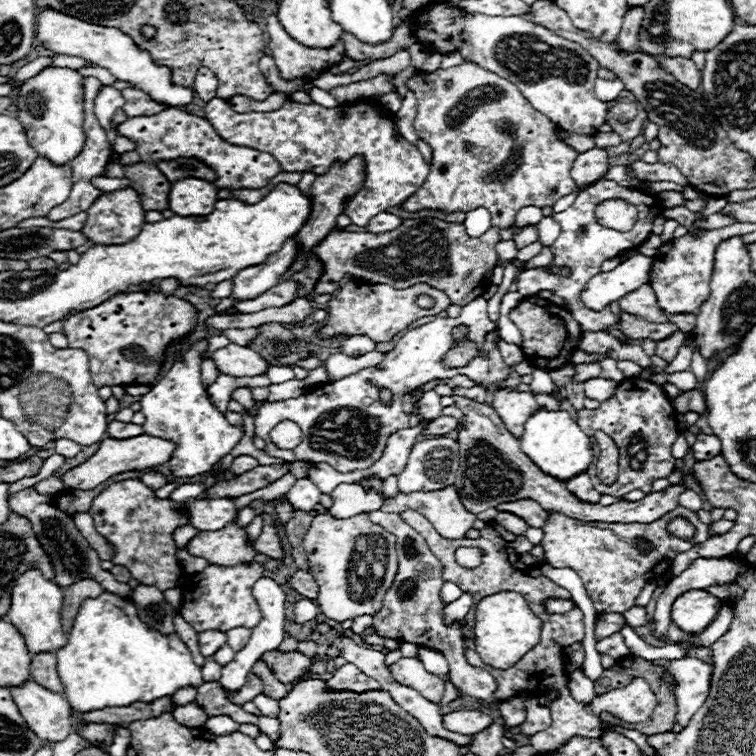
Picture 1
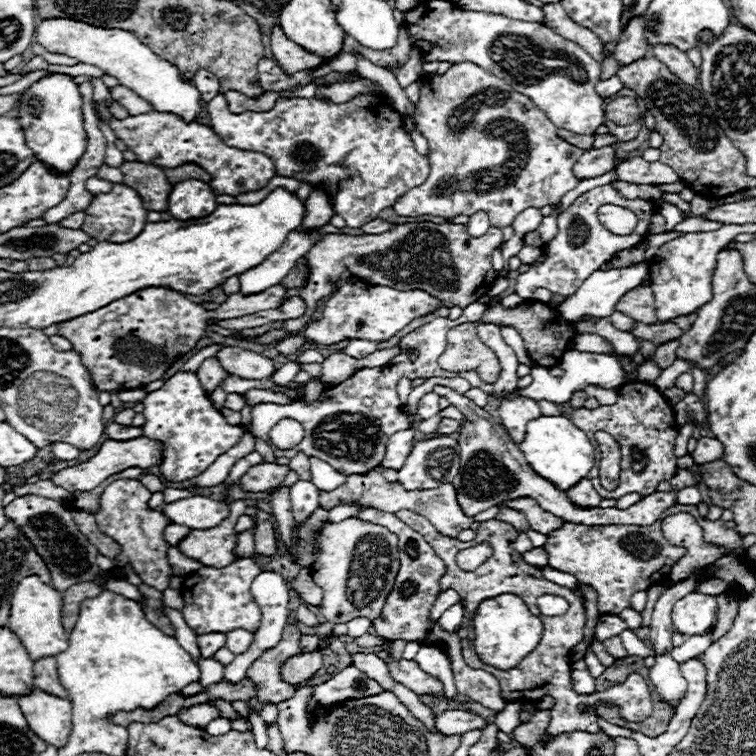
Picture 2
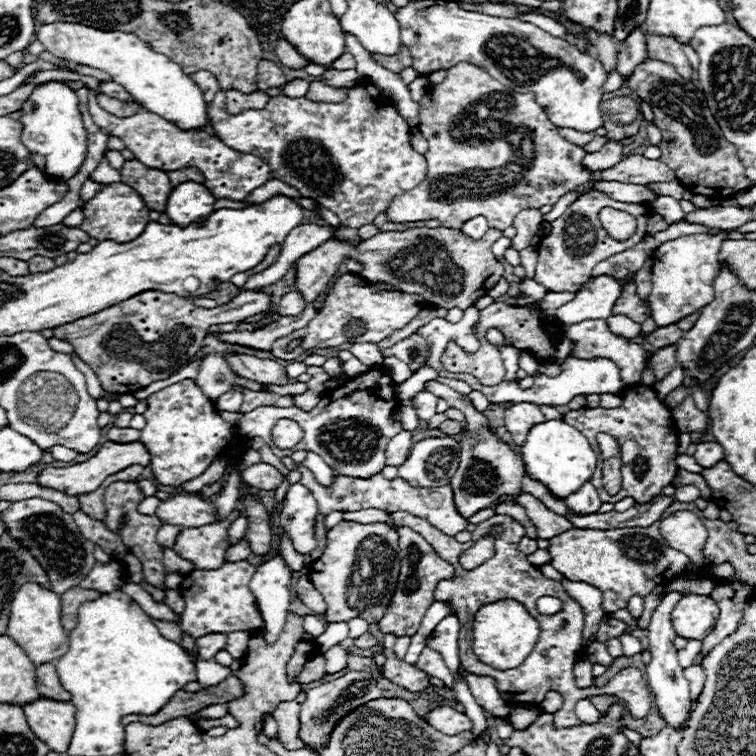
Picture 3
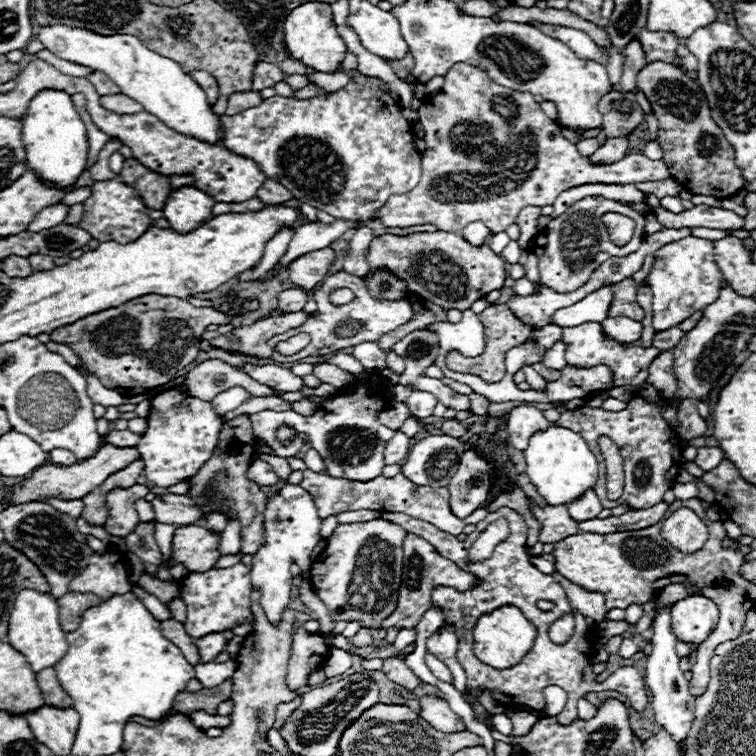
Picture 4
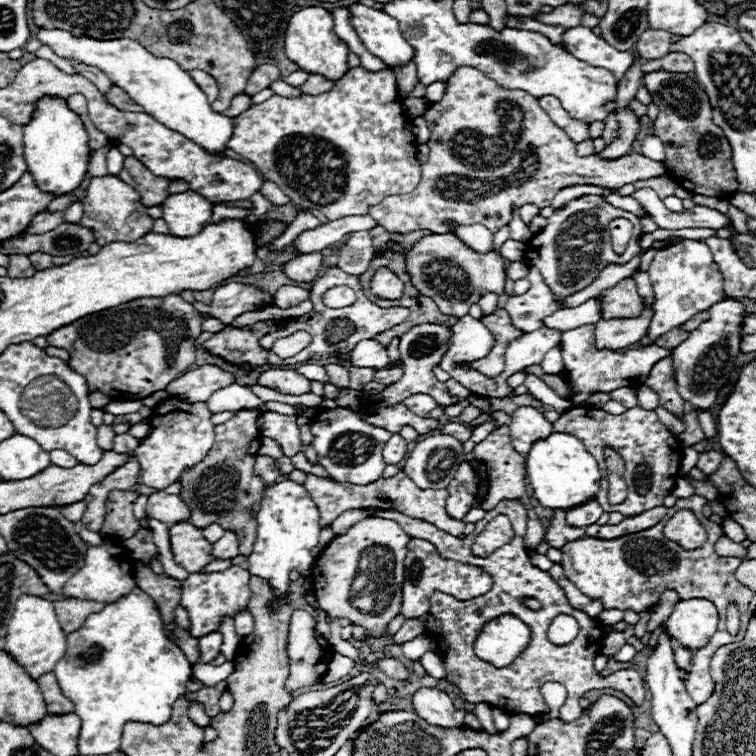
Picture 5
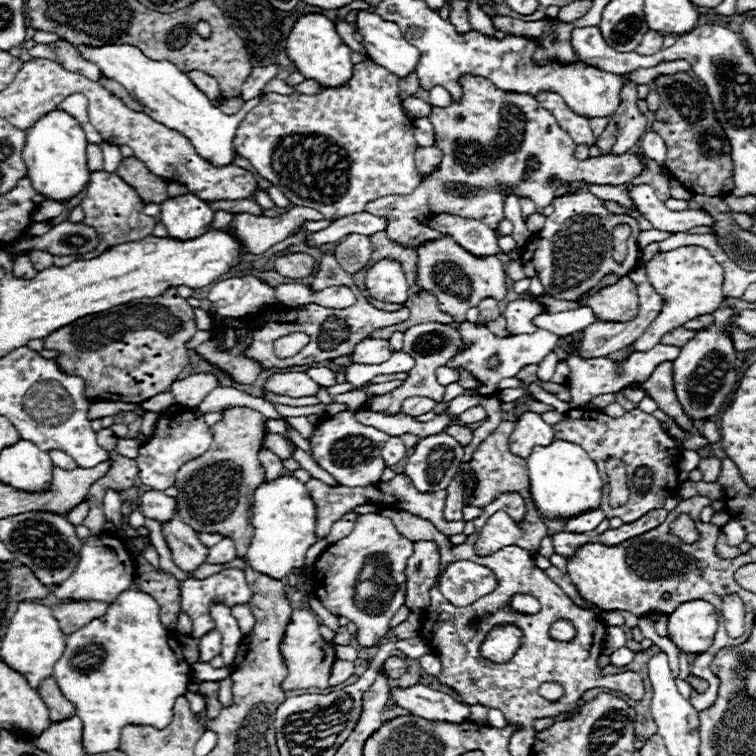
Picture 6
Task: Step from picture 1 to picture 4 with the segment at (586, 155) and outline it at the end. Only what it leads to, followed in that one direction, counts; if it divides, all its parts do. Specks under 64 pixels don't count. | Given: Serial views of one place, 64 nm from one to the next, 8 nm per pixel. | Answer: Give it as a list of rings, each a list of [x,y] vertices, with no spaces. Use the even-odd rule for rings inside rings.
[[[622,136],[622,138],[612,138],[608,140],[602,148],[598,148],[590,160],[594,164],[612,164],[612,162],[618,162],[626,156],[628,152],[628,136]]]

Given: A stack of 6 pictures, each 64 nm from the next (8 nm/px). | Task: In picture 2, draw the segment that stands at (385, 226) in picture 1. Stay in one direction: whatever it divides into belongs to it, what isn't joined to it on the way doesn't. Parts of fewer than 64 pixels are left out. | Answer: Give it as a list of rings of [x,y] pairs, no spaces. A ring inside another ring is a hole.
[[[372,220],[372,222],[368,222],[368,224],[364,224],[362,226],[362,232],[364,234],[380,234],[380,232],[384,232],[384,230],[390,230],[392,226],[388,224],[388,222],[384,222],[384,220]]]

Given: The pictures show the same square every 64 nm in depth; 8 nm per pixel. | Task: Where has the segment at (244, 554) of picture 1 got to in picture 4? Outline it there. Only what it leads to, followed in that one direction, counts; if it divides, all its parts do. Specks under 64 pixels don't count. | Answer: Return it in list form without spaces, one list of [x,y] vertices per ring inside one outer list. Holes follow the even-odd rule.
[[[196,524],[178,526],[172,538],[172,556],[190,572],[206,572],[220,558],[216,552],[218,542],[220,534],[210,534]]]

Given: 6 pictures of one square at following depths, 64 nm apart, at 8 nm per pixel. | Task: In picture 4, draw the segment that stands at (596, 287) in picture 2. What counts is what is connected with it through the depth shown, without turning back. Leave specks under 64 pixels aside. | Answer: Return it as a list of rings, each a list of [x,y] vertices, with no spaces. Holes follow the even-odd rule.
[[[604,286],[592,294],[588,294],[584,300],[576,302],[574,306],[562,308],[552,316],[552,324],[560,328],[568,326],[580,326],[584,322],[602,322],[608,314],[610,302],[612,302],[612,286]]]

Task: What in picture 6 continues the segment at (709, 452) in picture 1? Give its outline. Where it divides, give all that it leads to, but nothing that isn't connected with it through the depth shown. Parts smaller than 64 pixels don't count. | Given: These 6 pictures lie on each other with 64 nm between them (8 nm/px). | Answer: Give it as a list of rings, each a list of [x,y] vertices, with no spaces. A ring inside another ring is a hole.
[[[702,458],[698,470],[704,476],[704,482],[716,482],[720,476],[720,460],[718,458]]]

